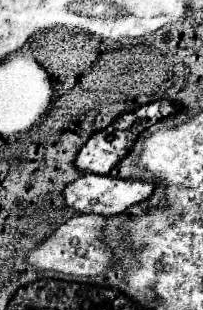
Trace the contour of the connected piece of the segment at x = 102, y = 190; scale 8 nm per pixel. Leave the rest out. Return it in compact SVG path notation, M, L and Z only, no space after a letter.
M84 175L78 177L64 189L66 203L78 213L96 213L96 215L116 215L124 213L128 207L146 201L154 191L152 183L130 181L130 179L114 179L110 175Z

